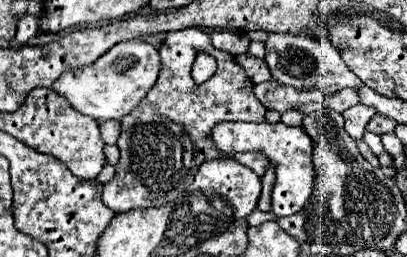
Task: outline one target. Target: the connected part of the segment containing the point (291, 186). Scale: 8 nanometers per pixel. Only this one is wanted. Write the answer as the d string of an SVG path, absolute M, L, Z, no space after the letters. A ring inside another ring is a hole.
M222 121L212 129L212 141L218 151L230 153L262 153L276 167L276 185L272 189L272 211L278 217L298 213L312 195L316 169L312 163L314 145L302 127L290 127L280 123L246 123L246 121Z

